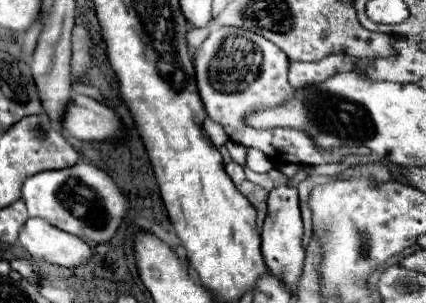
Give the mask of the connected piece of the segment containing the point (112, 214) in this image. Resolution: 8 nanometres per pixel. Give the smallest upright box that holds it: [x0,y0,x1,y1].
[22,160,130,244]

